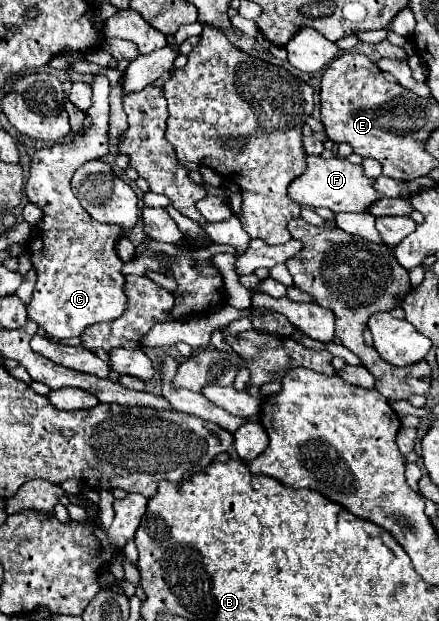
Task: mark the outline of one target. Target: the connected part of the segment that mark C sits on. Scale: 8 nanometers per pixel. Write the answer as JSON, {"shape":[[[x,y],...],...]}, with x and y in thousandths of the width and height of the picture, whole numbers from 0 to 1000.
{"shape":[[[216,121],[212,127],[212,172],[198,179],[212,208],[194,208],[185,217],[175,217],[166,227],[125,230],[116,237],[89,240],[75,250],[71,259],[71,279],[57,295],[57,311],[71,327],[89,330],[103,343],[98,356],[75,366],[71,385],[62,388],[62,398],[71,401],[71,420],[84,433],[84,459],[75,465],[75,478],[62,488],[62,507],[75,514],[89,527],[107,533],[107,539],[125,546],[157,546],[175,543],[198,523],[230,520],[230,517],[257,517],[267,514],[280,498],[289,494],[289,478],[280,472],[280,420],[267,414],[262,391],[276,382],[276,366],[262,366],[253,359],[226,359],[216,356],[180,327],[180,320],[162,308],[162,285],[166,279],[207,256],[230,256],[244,246],[244,192],[248,192],[248,130],[235,121]]]}

